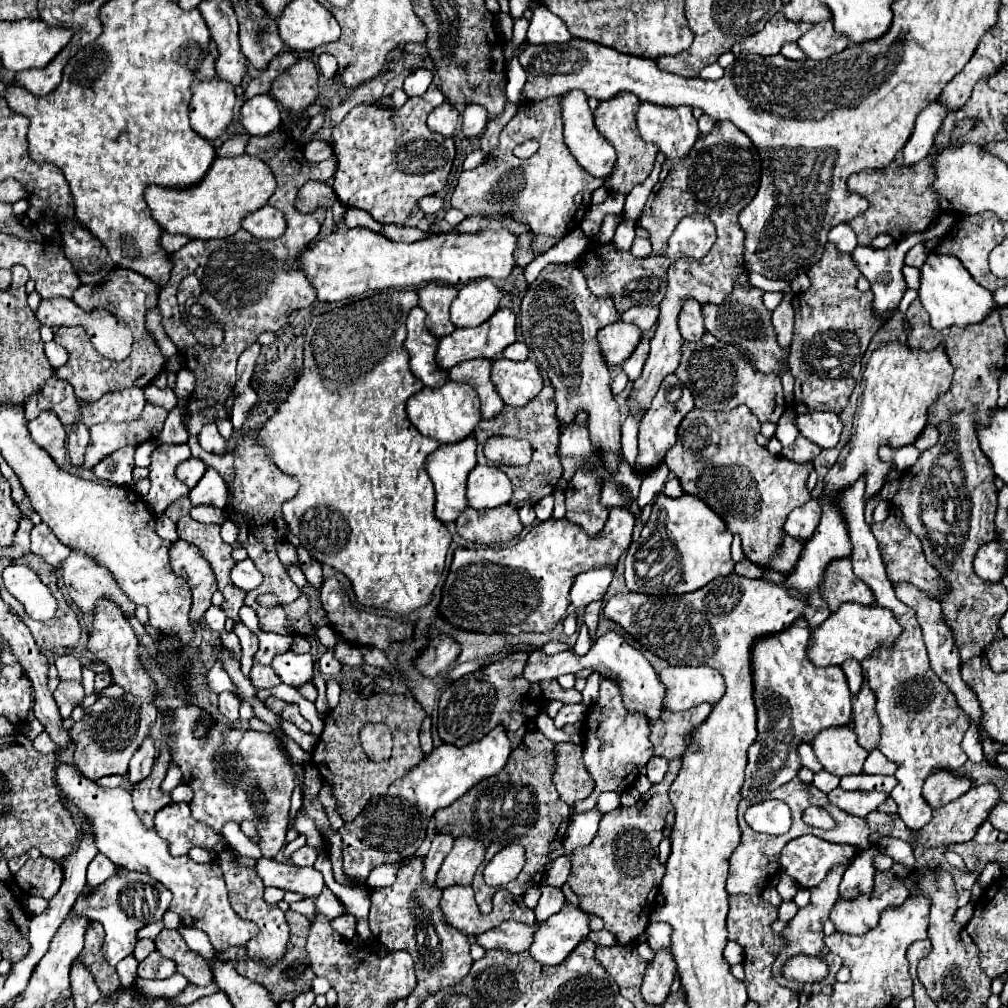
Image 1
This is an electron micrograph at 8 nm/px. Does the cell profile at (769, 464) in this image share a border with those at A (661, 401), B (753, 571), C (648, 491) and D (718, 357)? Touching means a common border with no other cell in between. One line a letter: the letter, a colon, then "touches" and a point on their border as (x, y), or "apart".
A: touches (678, 435)
B: touches (753, 562)
C: touches (668, 468)
D: touches (731, 410)

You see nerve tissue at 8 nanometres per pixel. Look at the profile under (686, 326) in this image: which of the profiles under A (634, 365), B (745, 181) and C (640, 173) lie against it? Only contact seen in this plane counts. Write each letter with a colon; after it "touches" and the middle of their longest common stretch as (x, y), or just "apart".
A: apart
B: touches (679, 314)
C: apart

